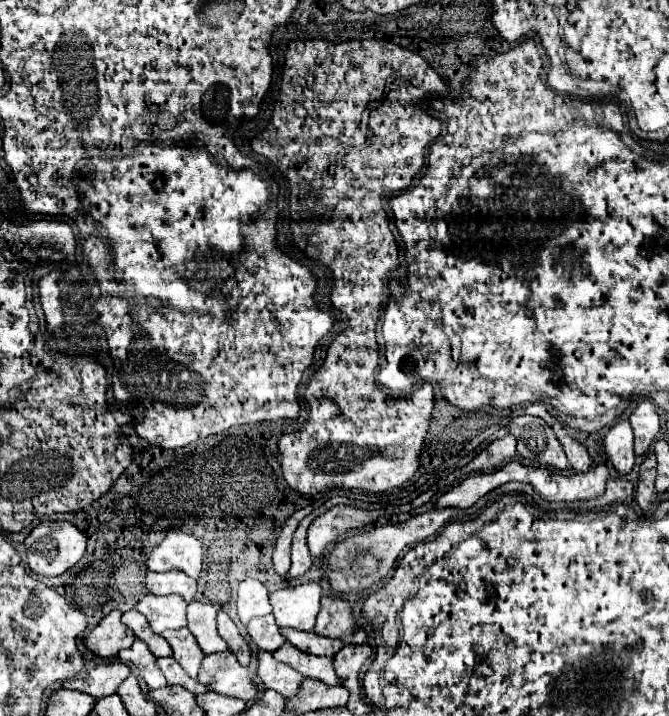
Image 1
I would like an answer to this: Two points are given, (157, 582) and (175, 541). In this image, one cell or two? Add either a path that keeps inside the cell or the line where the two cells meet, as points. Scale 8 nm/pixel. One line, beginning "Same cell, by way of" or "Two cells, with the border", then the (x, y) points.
Two cells, with the border (149, 572), (164, 573), (172, 570), (181, 570), (184, 571), (188, 576), (191, 576), (193, 579), (196, 580)

